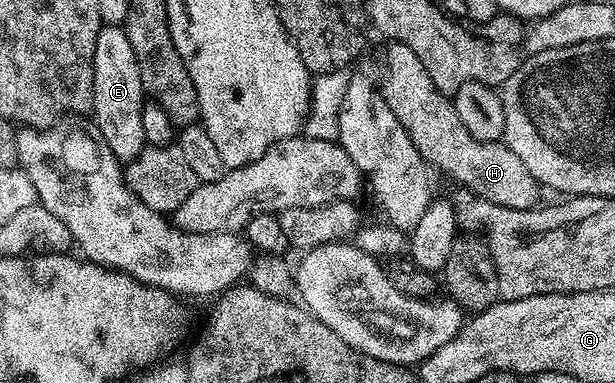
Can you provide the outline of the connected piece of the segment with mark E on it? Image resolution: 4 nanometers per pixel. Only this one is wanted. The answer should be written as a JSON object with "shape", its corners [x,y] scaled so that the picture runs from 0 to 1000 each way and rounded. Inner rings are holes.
{"shape":[[[164,65],[156,81],[156,120],[150,162],[151,266],[146,308],[156,316],[154,347],[163,368],[182,389],[182,402],[197,426],[207,428],[223,413],[237,386],[231,355],[231,282],[237,248],[231,230],[228,170],[211,125],[200,65]]]}

